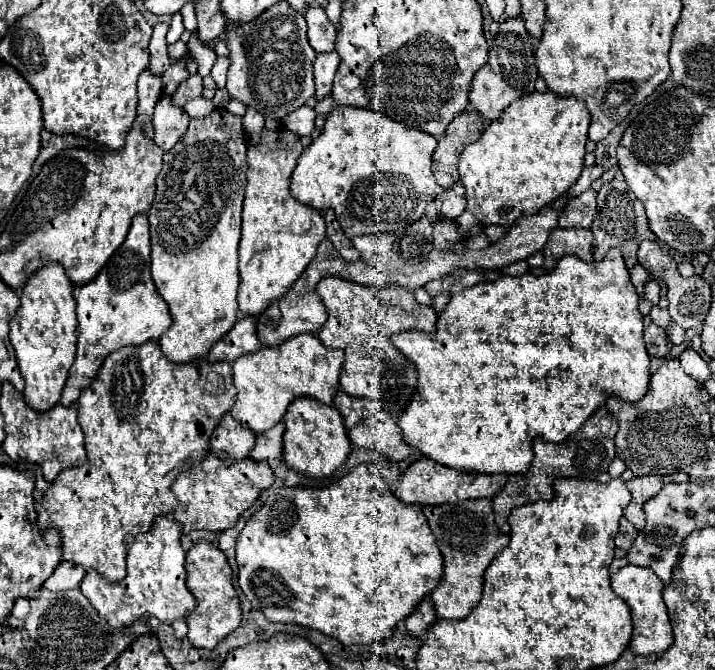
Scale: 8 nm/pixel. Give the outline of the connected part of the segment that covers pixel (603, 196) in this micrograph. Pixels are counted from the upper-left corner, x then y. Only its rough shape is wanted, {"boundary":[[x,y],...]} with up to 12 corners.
{"boundary":[[623,176],[597,192],[593,258],[619,248],[627,268],[655,238]]}

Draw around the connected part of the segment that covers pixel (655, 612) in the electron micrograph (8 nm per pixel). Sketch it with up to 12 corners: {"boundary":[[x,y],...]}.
{"boundary":[[627,564],[611,588],[633,616],[629,650],[663,654],[673,644],[651,568]]}

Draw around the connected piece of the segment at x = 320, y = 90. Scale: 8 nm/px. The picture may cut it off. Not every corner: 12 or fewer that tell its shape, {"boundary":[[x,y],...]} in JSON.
{"boundary":[[317,54],[315,100],[331,92],[339,54]]}

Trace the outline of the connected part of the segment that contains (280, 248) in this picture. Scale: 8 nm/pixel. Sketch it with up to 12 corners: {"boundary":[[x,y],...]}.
{"boundary":[[263,130],[247,150],[239,312],[283,300],[325,238],[289,196],[303,146]]}

